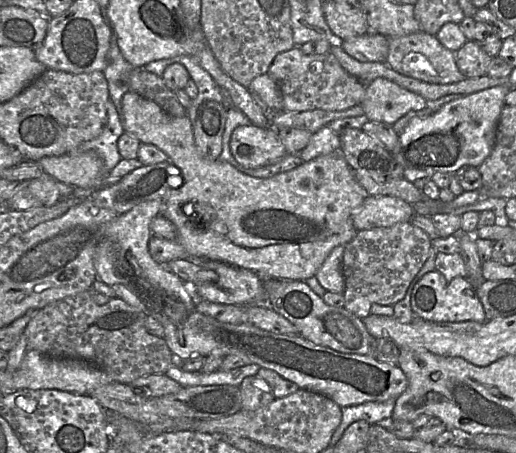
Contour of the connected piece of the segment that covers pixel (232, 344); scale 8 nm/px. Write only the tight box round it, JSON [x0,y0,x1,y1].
[93,199,408,407]

